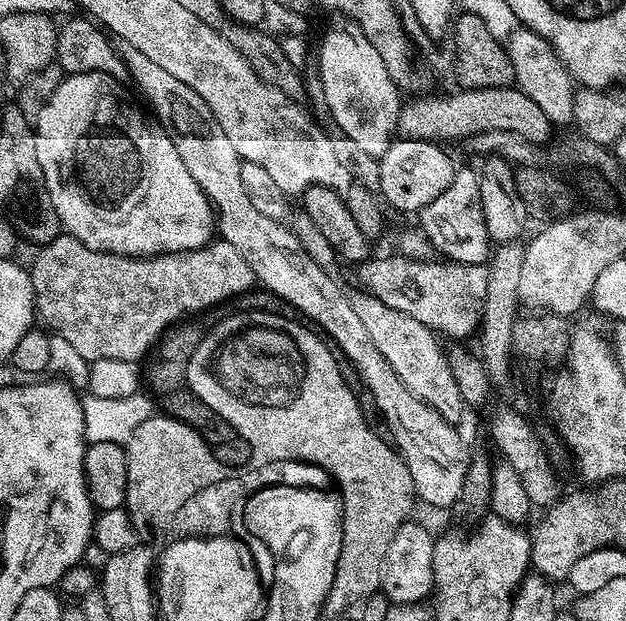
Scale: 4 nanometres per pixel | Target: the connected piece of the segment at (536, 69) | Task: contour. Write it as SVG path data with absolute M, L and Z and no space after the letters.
M521 26L508 36L505 51L514 67L515 86L519 87L522 93L526 93L526 97L530 97L530 101L534 101L534 105L538 105L542 113L546 113L551 123L571 124L574 113L574 80L547 39L534 33L530 28Z

